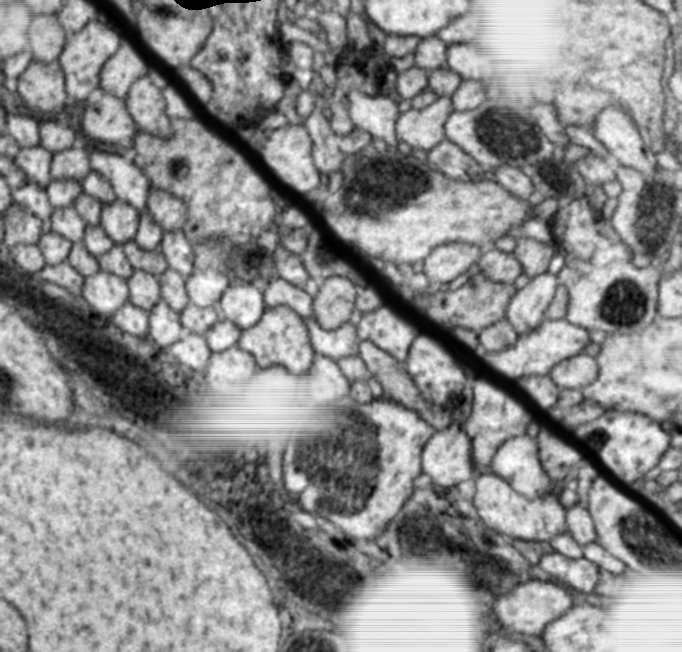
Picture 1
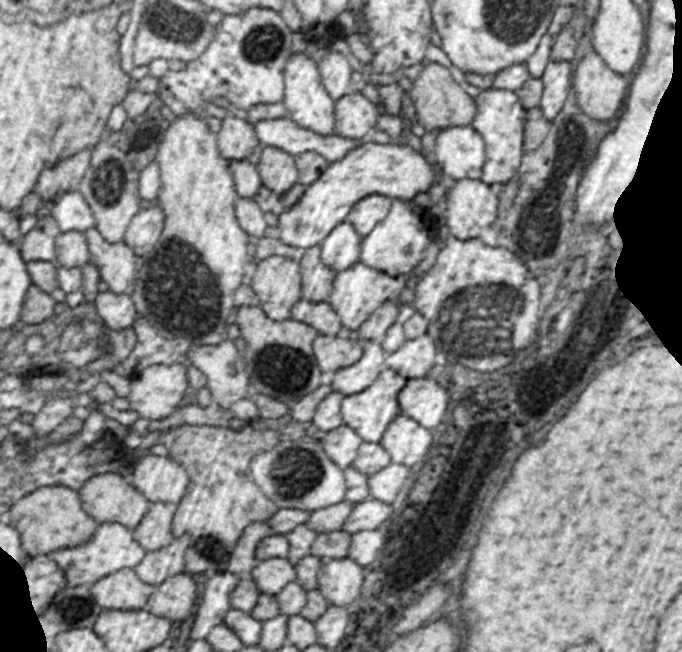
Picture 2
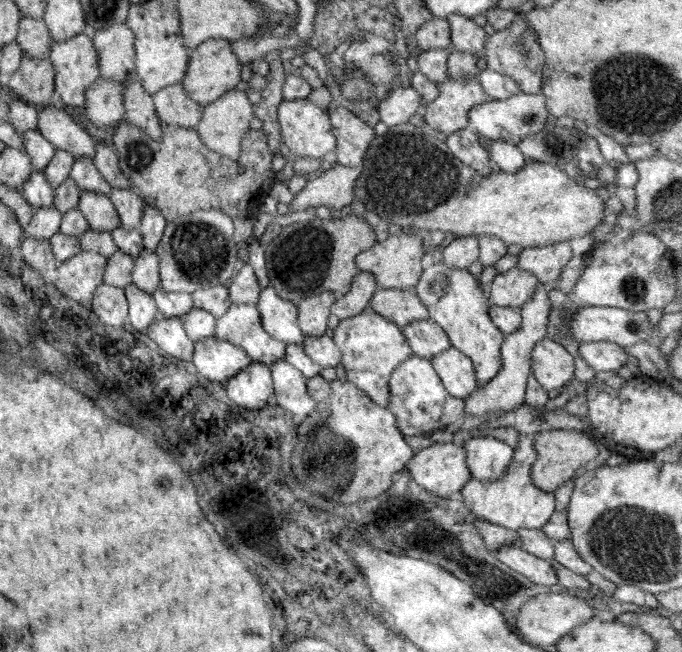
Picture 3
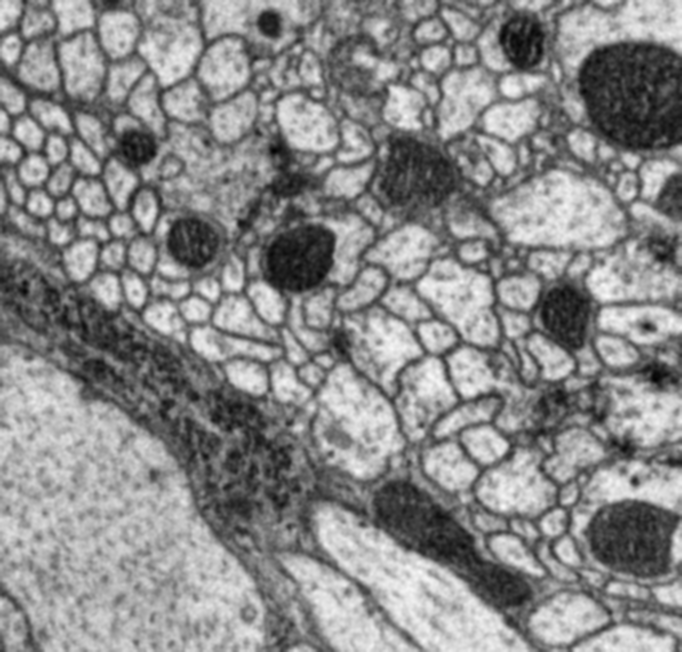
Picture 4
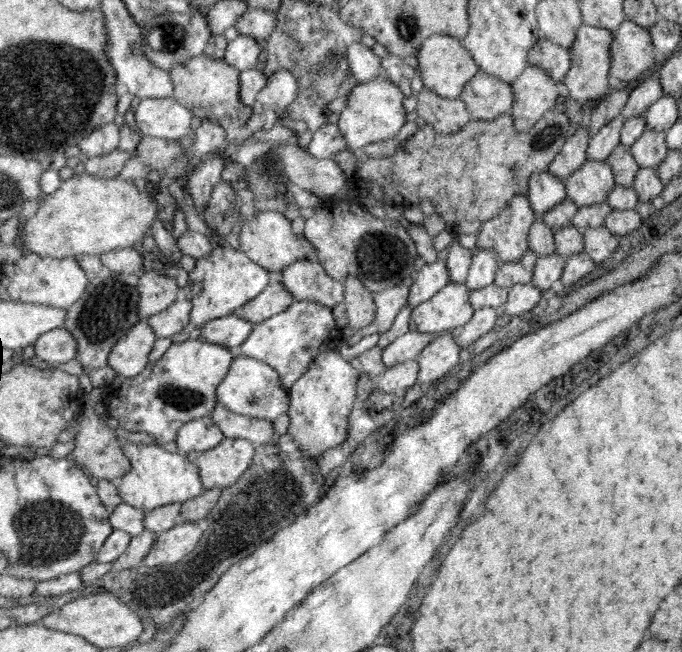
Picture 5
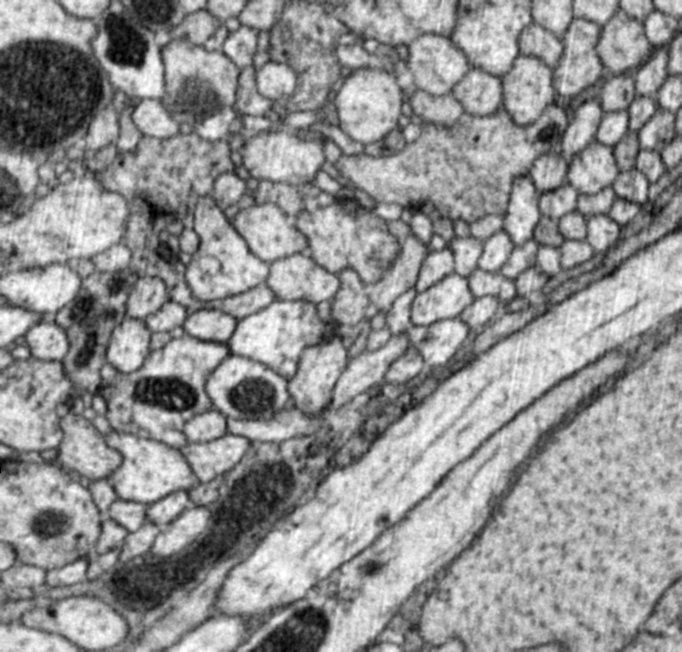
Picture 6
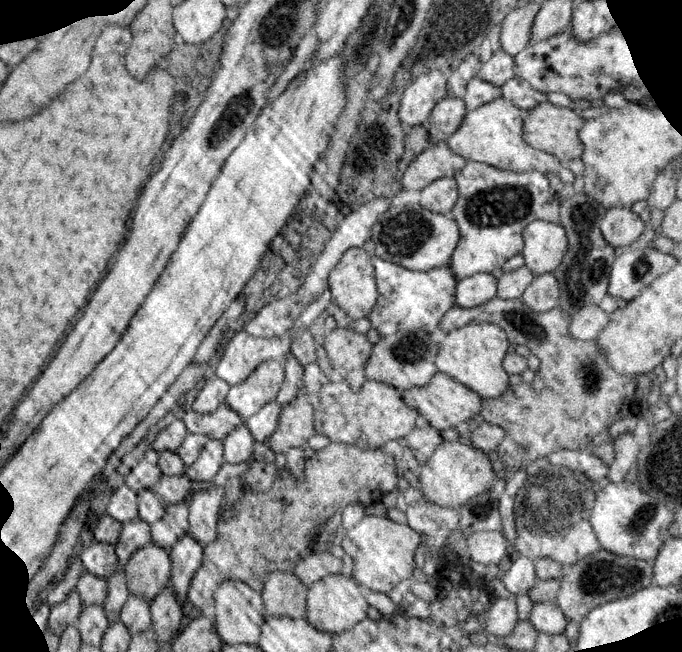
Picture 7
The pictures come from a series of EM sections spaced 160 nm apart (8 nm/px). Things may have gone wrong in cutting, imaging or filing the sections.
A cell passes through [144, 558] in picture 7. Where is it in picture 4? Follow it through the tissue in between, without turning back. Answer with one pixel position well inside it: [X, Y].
[93, 201]

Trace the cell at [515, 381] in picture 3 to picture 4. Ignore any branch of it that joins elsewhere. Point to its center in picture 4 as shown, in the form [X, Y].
[470, 413]

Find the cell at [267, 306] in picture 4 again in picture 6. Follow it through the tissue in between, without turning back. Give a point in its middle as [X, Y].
[438, 264]

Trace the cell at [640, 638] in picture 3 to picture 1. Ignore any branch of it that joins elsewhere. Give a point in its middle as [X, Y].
[585, 634]

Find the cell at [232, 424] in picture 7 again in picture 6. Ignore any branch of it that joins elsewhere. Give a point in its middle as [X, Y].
[481, 284]

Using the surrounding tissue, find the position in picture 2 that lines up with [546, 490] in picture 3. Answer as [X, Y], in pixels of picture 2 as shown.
[472, 99]

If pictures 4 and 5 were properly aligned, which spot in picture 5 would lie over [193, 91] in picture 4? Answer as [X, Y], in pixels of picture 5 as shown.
[488, 91]

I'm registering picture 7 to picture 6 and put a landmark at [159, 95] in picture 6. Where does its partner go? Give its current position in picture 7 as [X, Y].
[581, 493]

